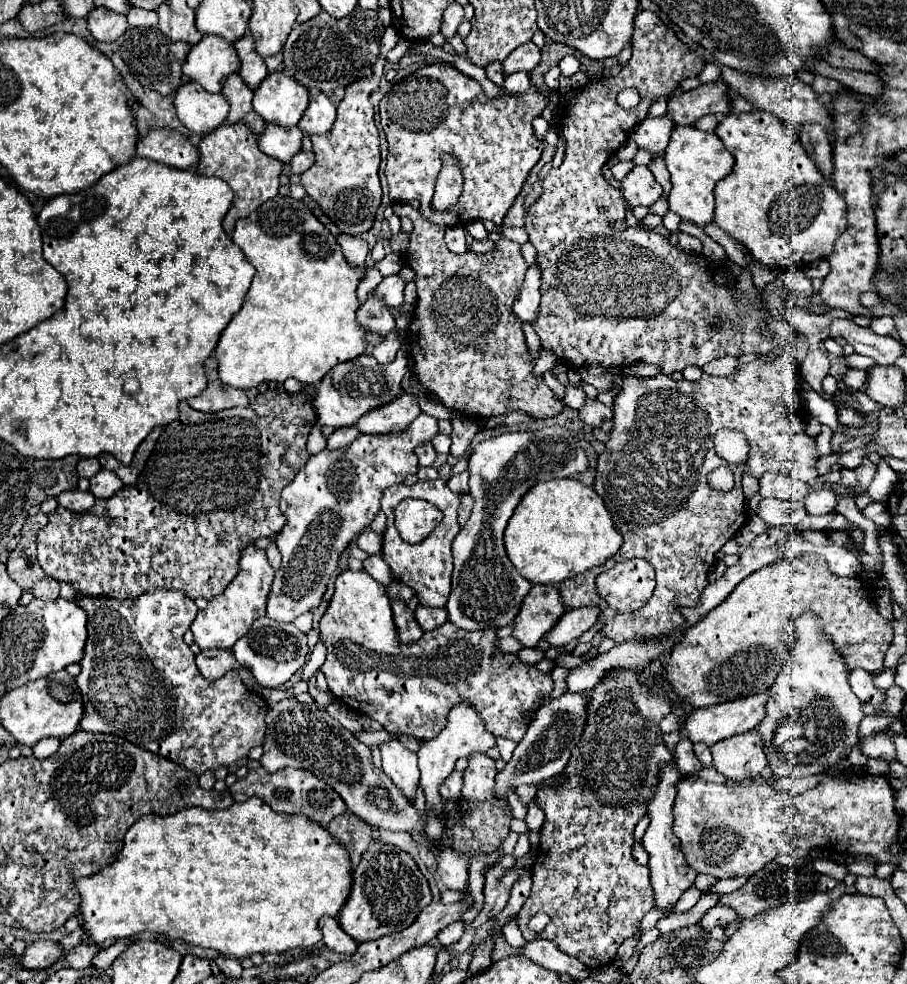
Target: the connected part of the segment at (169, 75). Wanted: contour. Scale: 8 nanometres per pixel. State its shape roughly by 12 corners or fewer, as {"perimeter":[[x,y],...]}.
{"perimeter":[[157,27],[127,29],[123,59],[135,79],[171,95],[189,79],[187,43]]}

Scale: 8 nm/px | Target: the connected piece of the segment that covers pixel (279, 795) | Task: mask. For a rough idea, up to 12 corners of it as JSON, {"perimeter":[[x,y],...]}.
{"perimeter":[[293,767],[247,771],[235,801],[259,797],[273,811],[329,825],[347,811],[335,789]]}

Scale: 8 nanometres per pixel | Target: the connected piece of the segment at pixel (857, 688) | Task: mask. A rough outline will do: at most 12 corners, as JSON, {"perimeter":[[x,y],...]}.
{"perimeter":[[863,669],[849,673],[853,693],[871,705],[885,699]]}

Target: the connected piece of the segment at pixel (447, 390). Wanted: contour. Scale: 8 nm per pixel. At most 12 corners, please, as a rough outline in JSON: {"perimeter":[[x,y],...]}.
{"perimeter":[[409,203],[413,373],[461,415],[555,417],[511,311],[527,263]]}

